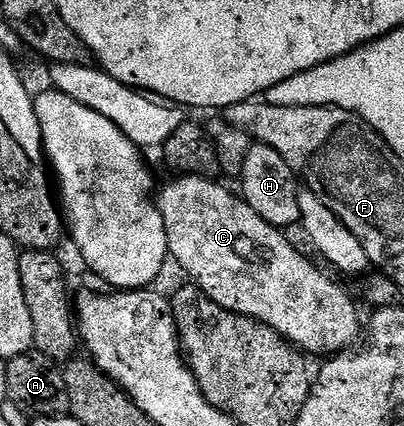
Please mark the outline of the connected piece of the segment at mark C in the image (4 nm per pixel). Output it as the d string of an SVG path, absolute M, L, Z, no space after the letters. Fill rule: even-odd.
M179 176L171 182L163 191L157 194L157 205L159 212L165 222L165 236L167 237L167 253L176 262L185 273L188 274L190 281L199 289L205 292L205 296L209 296L217 304L221 304L221 308L237 312L246 318L255 318L258 322L264 322L266 326L272 326L274 330L282 336L286 342L290 342L292 346L300 351L311 354L323 354L328 352L347 352L352 349L360 341L361 326L359 330L359 314L355 311L355 306L351 303L351 298L330 278L330 273L322 274L301 251L295 250L295 246L286 238L284 231L278 226L271 226L265 220L261 220L261 216L257 216L257 212L253 212L253 208L249 208L249 204L244 202L238 193L230 194L225 187L219 182L210 182L207 178L195 178L196 176Z

